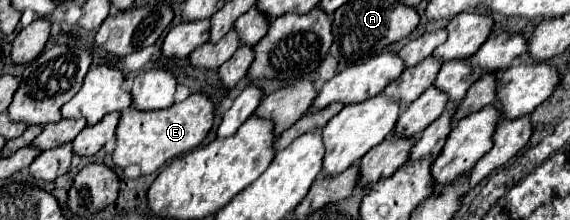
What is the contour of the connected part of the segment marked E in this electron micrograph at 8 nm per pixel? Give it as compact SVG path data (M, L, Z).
M194 93L188 99L158 111L134 111L130 106L120 112L116 127L116 149L112 153L114 165L118 169L126 169L128 165L140 165L142 175L150 175L158 171L166 161L196 149L208 135L212 123L214 105L208 97L200 93Z

